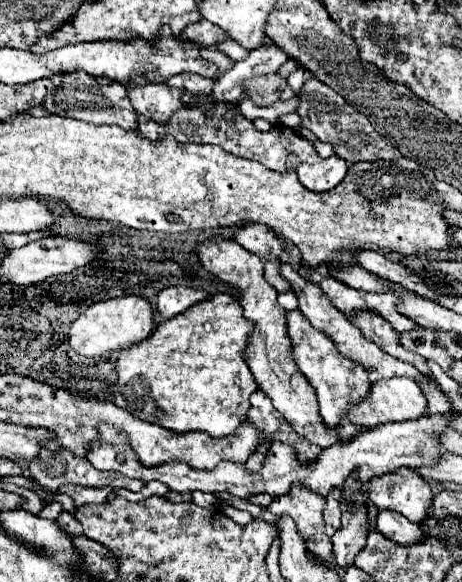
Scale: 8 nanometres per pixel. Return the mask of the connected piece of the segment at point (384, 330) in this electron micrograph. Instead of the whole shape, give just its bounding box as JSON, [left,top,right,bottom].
[348,313,430,377]

